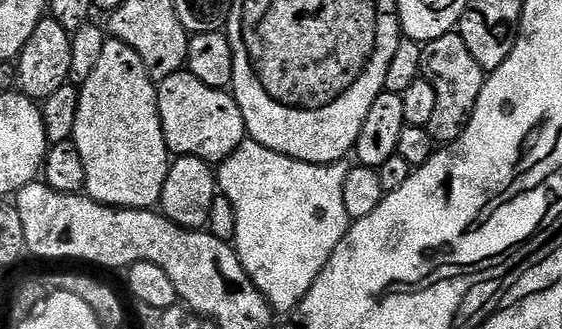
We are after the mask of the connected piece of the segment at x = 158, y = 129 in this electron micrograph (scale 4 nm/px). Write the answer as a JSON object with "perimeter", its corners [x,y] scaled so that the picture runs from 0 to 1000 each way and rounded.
{"perimeter":[[[194,116],[167,222],[141,255],[139,368],[132,368],[126,432],[133,435],[153,514],[149,581],[158,605],[192,629],[247,629],[270,635],[283,620],[288,562],[295,562],[302,462],[288,404],[285,325],[278,316],[279,255],[263,231],[253,173],[217,125]]]}

